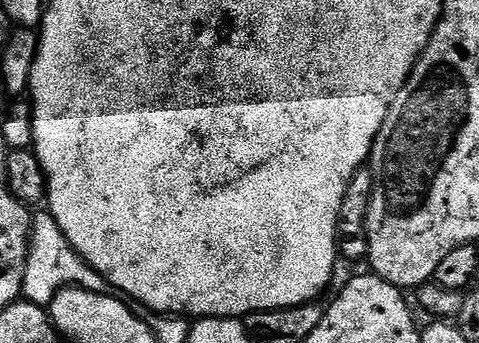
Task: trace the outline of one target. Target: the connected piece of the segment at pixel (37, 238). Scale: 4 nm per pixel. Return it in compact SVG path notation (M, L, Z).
M37 213L32 220L32 236L28 243L28 259L24 269L23 297L37 306L47 307L58 291L70 286L79 286L81 290L95 294L109 293L108 282L84 261L84 257L72 247L70 240L66 240L52 213L43 213Z

